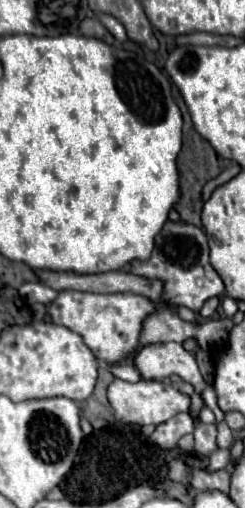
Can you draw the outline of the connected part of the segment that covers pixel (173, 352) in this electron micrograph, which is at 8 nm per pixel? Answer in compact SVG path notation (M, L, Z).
M157 342L139 346L133 354L133 366L143 380L163 380L171 374L181 376L185 382L193 384L197 392L207 386L205 378L197 368L197 360L179 342Z

